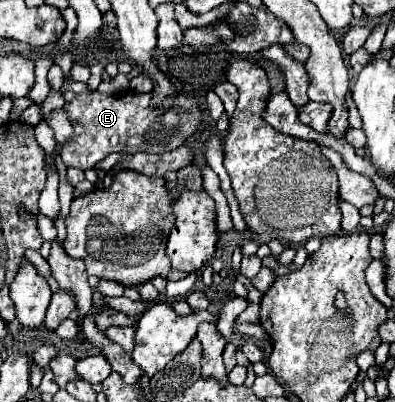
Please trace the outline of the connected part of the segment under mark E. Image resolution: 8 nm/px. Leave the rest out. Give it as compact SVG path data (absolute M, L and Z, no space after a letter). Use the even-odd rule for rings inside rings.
M93 92L89 96L79 94L67 102L65 110L69 112L69 118L75 126L75 136L61 150L63 164L79 170L89 170L113 152L163 154L181 146L197 128L201 128L203 118L197 100L179 94L175 100L167 100L163 106L153 108L149 98L151 94L135 92L123 92L115 96Z

